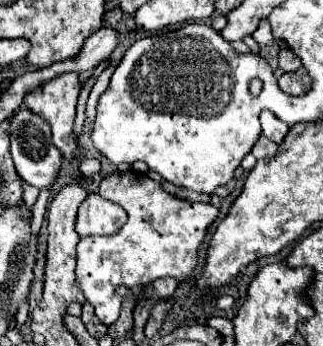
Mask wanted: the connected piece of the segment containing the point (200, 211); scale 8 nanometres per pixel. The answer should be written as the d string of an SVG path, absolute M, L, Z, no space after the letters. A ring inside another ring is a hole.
M116 171L114 175L104 177L98 193L104 199L118 203L128 213L128 221L114 235L84 237L78 243L76 283L86 301L94 307L96 317L104 325L112 325L122 307L122 299L116 295L118 285L134 289L134 297L138 301L144 283L166 275L176 277L178 281L192 275L198 247L204 241L208 225L218 217L218 209L210 203L194 203L172 197L160 187L160 183L138 171Z

